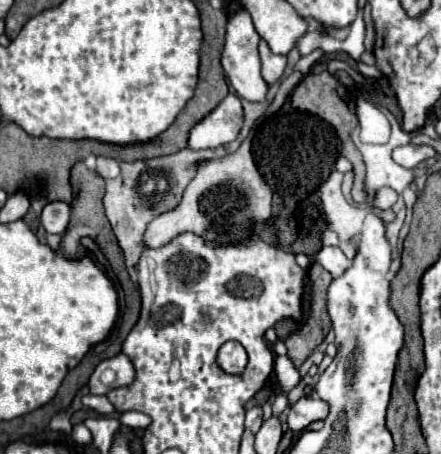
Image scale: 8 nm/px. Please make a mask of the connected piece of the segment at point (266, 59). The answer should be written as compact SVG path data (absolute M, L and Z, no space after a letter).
M260 40L260 58L262 58L262 78L266 80L266 84L274 84L286 68L286 56L272 54L268 44Z

